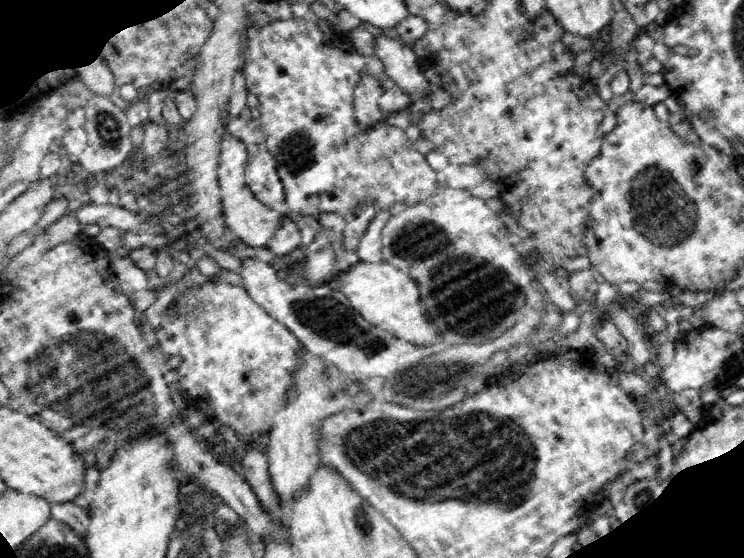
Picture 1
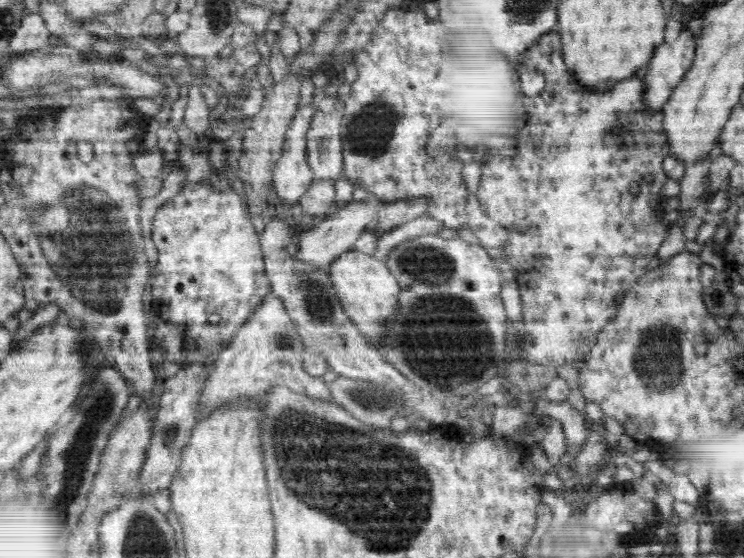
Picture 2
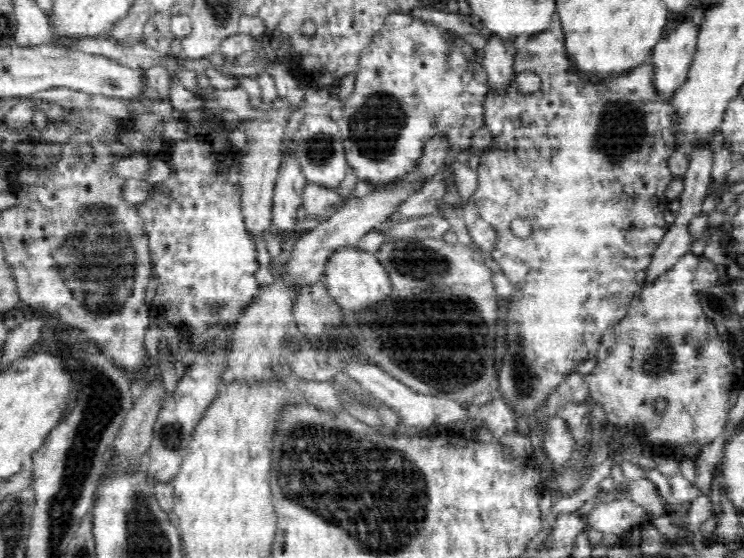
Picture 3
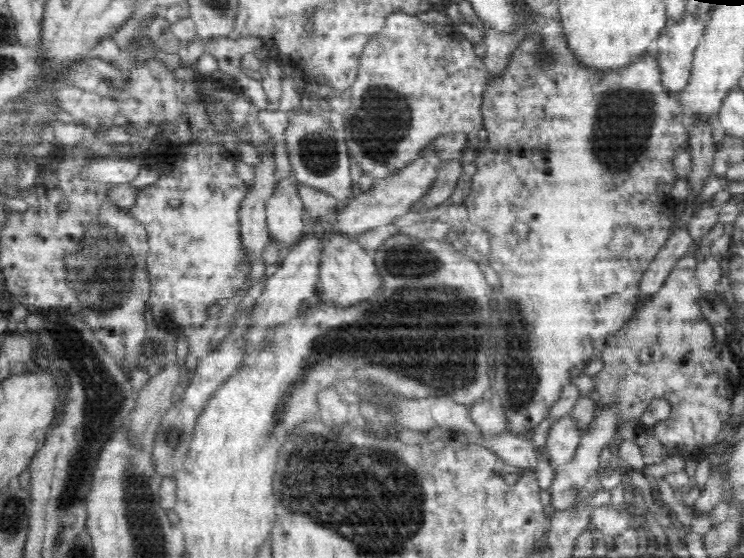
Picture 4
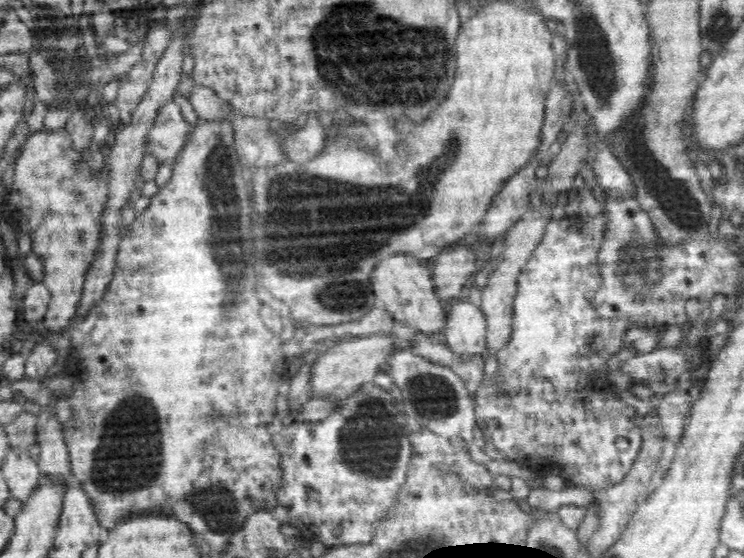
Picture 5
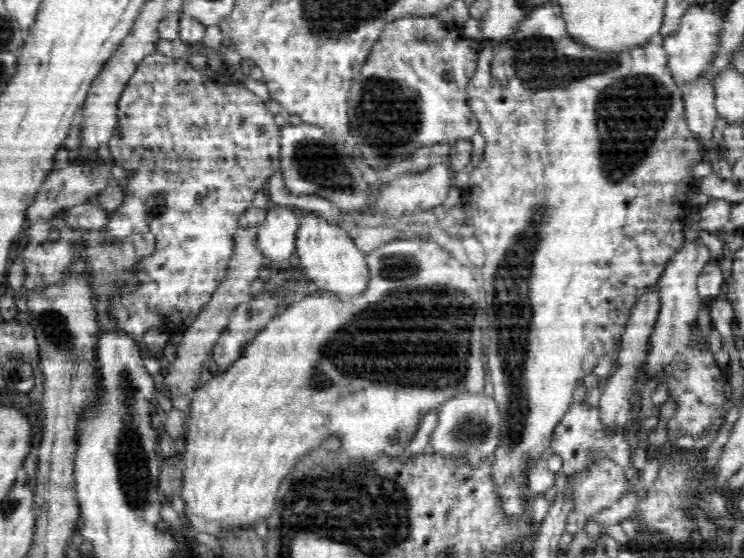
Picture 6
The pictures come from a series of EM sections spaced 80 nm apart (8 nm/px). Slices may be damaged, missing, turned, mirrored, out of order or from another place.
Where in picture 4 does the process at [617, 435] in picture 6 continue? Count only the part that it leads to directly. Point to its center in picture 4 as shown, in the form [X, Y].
[563, 439]

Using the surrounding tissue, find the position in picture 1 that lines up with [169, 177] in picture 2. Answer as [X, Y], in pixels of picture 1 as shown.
[145, 288]

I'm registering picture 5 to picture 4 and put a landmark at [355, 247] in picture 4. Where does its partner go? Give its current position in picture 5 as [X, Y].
[391, 310]

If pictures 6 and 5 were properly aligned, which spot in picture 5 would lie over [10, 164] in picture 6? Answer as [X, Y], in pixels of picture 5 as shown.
[740, 372]

